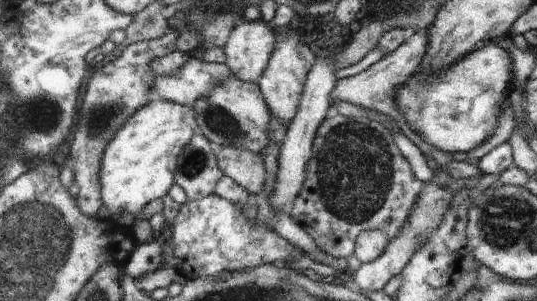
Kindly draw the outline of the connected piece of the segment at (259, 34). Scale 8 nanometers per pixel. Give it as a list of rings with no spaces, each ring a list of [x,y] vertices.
[[[261,21],[246,22],[238,25],[223,46],[226,54],[225,65],[230,69],[230,73],[238,80],[246,83],[256,84],[262,73],[266,70],[272,49],[274,49],[274,30]]]

